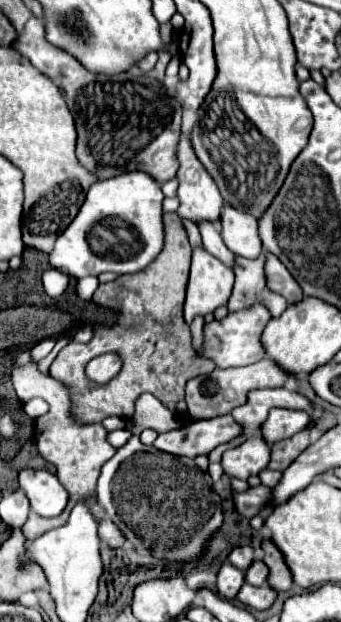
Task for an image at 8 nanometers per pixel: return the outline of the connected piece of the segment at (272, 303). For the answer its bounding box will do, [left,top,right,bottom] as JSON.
[228,256,286,316]

